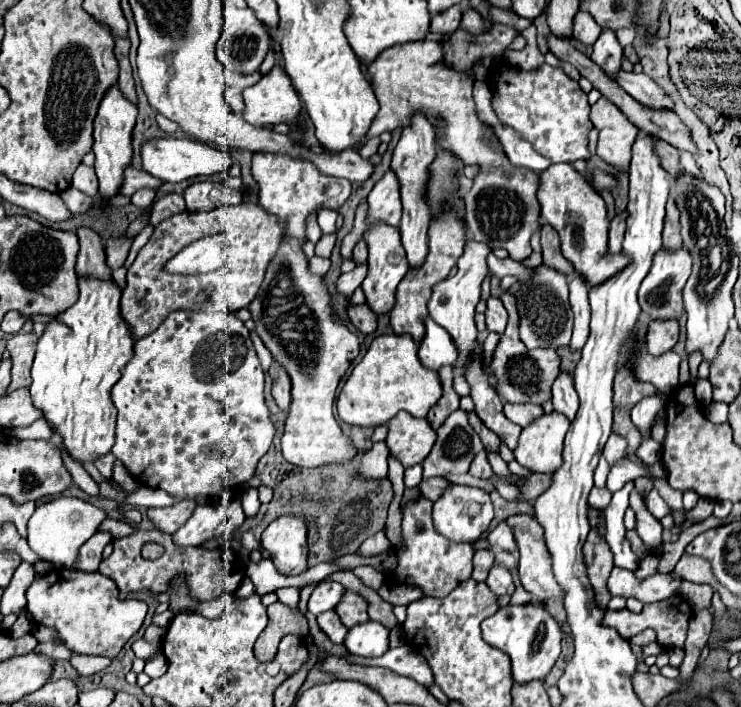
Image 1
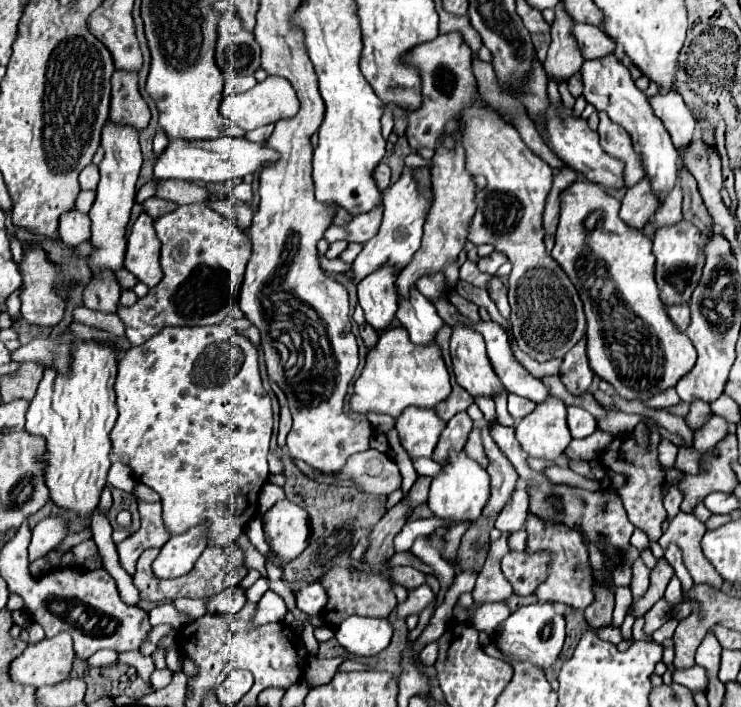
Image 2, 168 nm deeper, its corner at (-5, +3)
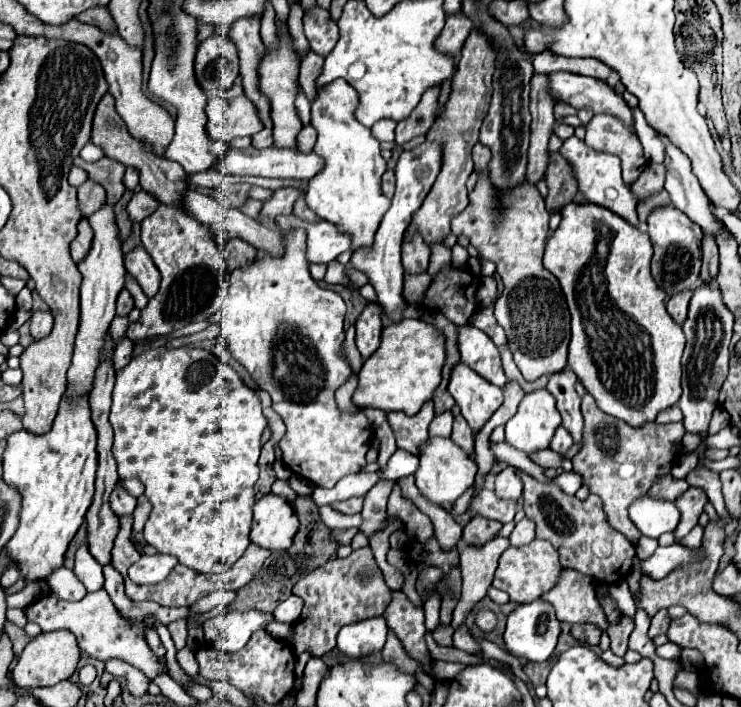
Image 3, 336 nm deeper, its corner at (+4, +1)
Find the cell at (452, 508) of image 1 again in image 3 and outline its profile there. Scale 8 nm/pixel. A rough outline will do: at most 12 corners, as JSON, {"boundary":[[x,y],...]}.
{"boundary":[[450,438],[420,444],[416,486],[438,506],[474,484],[474,458]]}

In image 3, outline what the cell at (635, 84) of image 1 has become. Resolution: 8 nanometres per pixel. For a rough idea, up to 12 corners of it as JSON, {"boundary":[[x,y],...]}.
{"boundary":[[666,144],[664,190],[716,240],[724,224],[692,176],[688,158]]}

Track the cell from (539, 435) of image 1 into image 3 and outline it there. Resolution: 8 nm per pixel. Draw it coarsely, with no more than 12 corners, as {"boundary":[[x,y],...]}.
{"boundary":[[546,388],[522,398],[506,442],[532,454],[548,448],[562,416]]}

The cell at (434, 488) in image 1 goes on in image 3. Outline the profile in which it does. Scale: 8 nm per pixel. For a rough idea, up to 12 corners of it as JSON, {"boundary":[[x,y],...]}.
{"boundary":[[366,546],[296,582],[290,642],[320,658],[392,590]]}

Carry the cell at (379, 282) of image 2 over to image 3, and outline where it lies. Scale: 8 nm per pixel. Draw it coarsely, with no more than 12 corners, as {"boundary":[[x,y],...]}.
{"boundary":[[368,304],[356,320],[356,346],[370,358],[382,336],[382,308]]}

